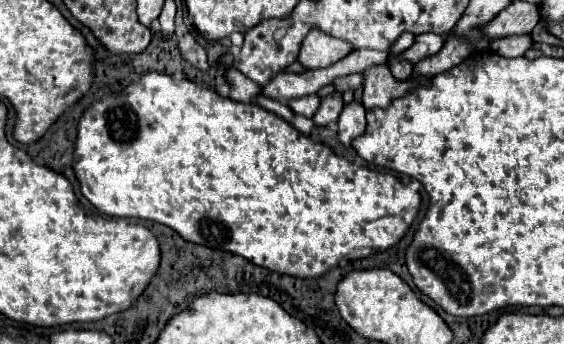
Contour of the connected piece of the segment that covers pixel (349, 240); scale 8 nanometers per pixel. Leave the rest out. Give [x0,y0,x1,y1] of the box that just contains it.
[74,72,422,278]

